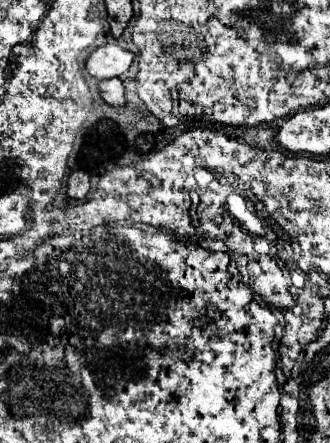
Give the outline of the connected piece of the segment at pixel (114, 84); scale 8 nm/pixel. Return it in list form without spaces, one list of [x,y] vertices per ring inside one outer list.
[[[120,78],[102,80],[102,82],[100,82],[100,92],[102,92],[102,98],[104,98],[110,106],[124,106],[124,104],[126,104],[124,84],[122,84]]]

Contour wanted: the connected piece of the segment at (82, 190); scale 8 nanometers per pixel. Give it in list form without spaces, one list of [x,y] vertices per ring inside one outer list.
[[[76,170],[68,178],[68,196],[70,198],[84,198],[90,190],[90,176],[84,170]]]

